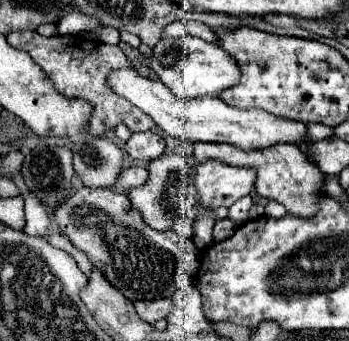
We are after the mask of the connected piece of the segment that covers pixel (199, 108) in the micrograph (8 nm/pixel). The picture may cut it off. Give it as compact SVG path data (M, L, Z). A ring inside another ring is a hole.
M133 69L113 71L109 75L109 87L117 95L129 99L143 113L147 113L155 121L155 125L161 127L165 133L175 135L179 139L205 141L205 143L229 143L243 151L267 149L267 147L279 145L279 143L293 143L293 145L299 145L305 153L309 151L309 147L313 143L307 139L307 125L301 121L271 115L261 109L247 109L247 111L235 109L235 107L229 107L227 103L223 103L219 99L219 95L179 99L161 81L151 81L151 79L139 77L139 73Z

